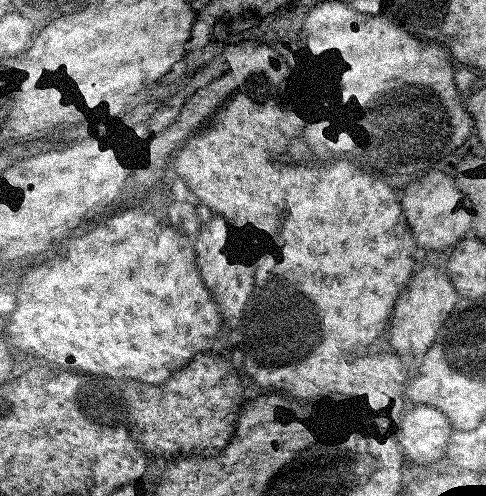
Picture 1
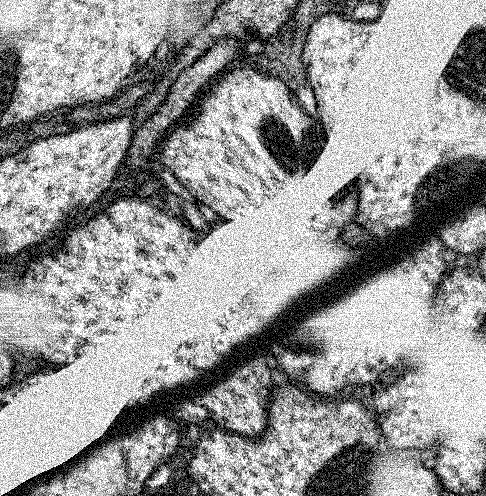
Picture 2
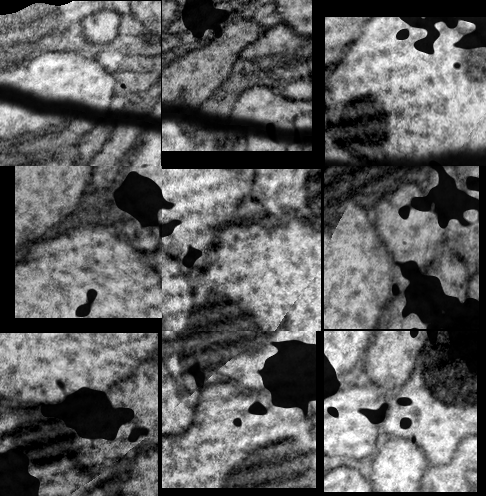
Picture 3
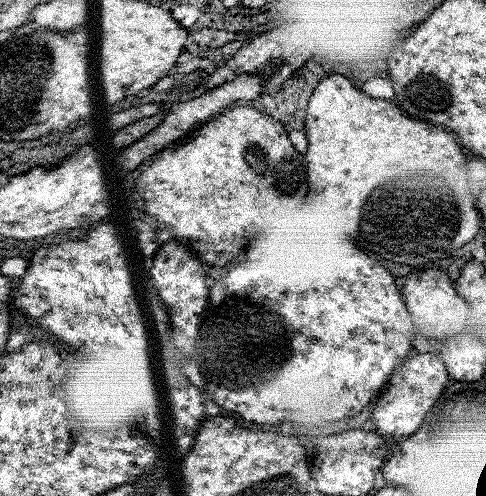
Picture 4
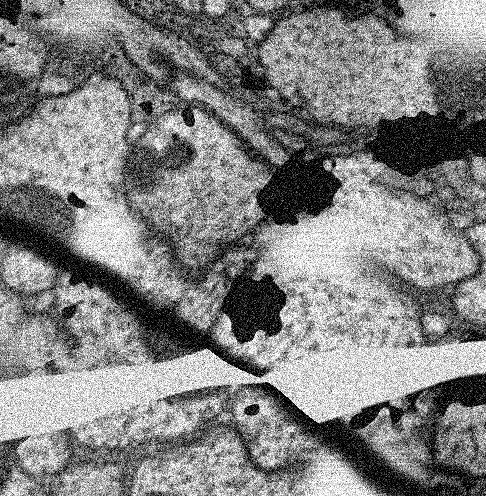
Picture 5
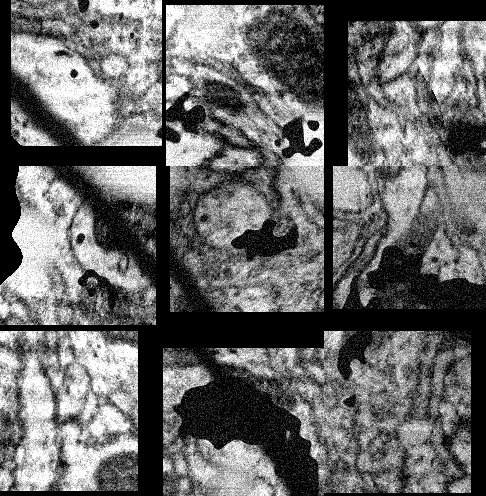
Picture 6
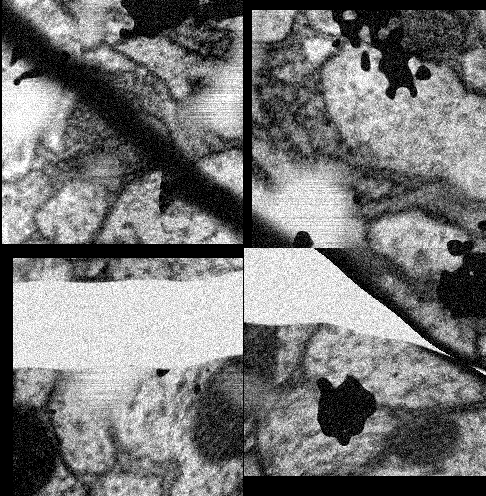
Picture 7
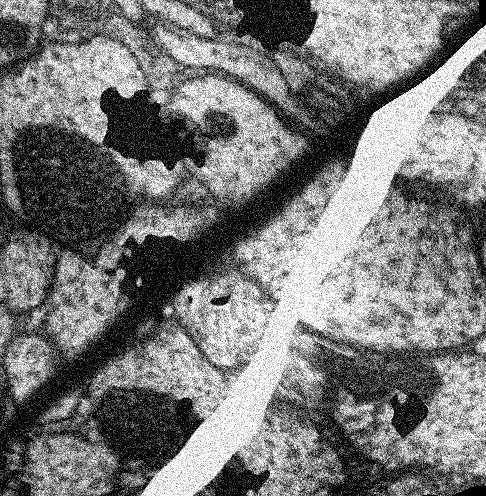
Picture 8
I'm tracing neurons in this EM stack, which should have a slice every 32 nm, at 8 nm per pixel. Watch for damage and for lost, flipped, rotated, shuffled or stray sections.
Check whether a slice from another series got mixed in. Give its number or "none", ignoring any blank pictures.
6

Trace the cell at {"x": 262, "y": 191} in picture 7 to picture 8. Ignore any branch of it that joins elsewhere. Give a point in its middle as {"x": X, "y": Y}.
{"x": 240, "y": 146}

